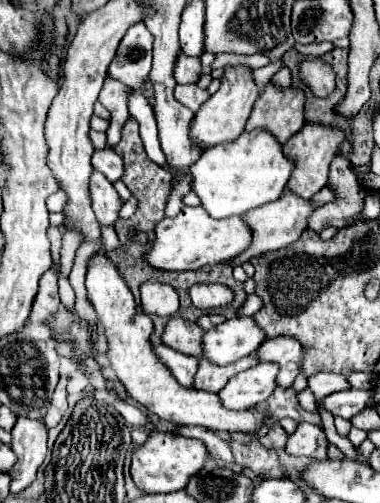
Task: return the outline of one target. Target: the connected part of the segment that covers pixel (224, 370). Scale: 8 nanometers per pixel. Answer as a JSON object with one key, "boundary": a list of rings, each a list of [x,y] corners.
{"boundary":[[[252,353],[250,357],[242,357],[242,359],[234,361],[234,365],[224,365],[224,367],[210,365],[210,361],[206,361],[206,357],[204,357],[204,359],[200,359],[200,367],[194,377],[194,387],[204,389],[204,391],[220,391],[232,375],[236,375],[248,367],[254,367],[256,363],[260,363],[258,353]]]}

